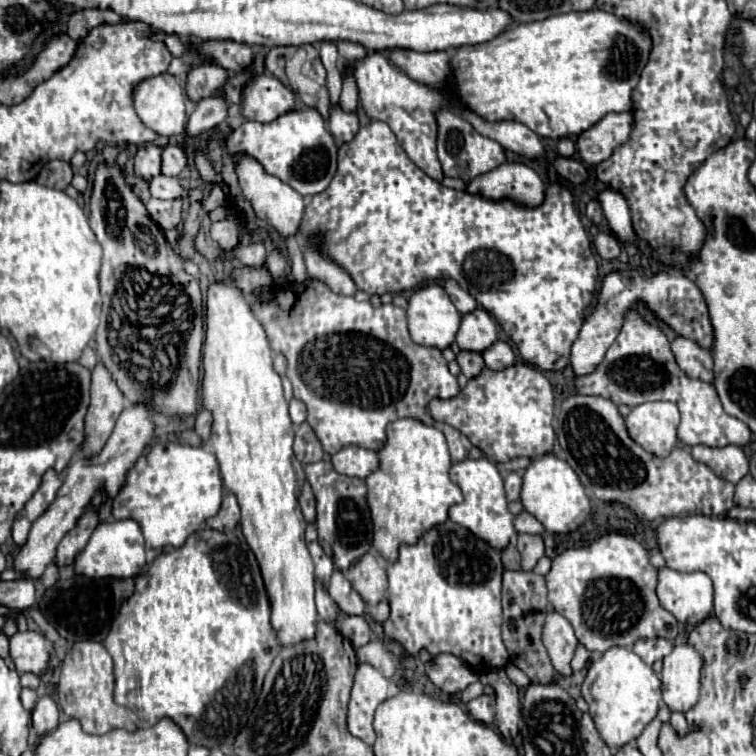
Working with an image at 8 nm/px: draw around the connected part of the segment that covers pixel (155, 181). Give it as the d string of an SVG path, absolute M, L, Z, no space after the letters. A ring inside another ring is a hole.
M167 175L153 177L149 181L149 191L157 199L173 199L173 197L183 195L183 187L179 185L179 181L175 177L167 177Z

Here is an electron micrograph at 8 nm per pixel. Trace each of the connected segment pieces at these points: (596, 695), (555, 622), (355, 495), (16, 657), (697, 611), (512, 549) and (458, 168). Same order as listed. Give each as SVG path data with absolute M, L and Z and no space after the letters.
M611 647L599 659L591 661L587 677L581 685L581 697L589 705L603 741L615 751L637 739L645 725L657 715L661 703L661 681L653 669L627 647Z
M549 611L545 617L545 625L543 625L543 645L549 651L551 663L553 667L561 673L561 675L571 675L571 657L573 651L577 647L577 637L573 633L571 623L559 615L557 611Z
M317 461L305 465L305 475L313 487L317 499L317 529L323 551L333 559L335 569L347 571L351 563L361 559L373 543L373 525L369 517L369 507L365 501L367 487L359 477L347 477L333 469L329 461Z
M25 631L25 633L15 633L9 637L11 643L11 659L17 667L17 673L31 671L35 675L43 675L49 663L49 651L51 643L35 631Z
M663 567L657 577L657 597L677 621L697 625L713 611L713 583L705 573L681 573Z
M509 543L509 545L501 551L501 561L503 561L505 569L519 569L519 551L517 551L515 543Z
M445 109L445 111L437 113L437 123L439 123L437 153L439 153L443 173L447 177L459 177L465 183L469 183L473 177L477 177L481 173L487 173L487 171L493 171L495 167L499 167L507 161L505 149L497 141L493 141L489 137L483 137L477 131L473 131L471 123L465 121L461 115Z

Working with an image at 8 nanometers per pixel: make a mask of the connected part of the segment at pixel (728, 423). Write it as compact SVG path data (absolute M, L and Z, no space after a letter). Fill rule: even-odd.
M629 307L627 311L627 317L625 317L625 323L623 323L623 329L617 337L617 341L609 347L605 359L601 361L601 365L591 373L591 375L583 375L583 377L577 377L575 379L575 387L579 393L583 395L599 395L599 397L605 397L605 399L611 399L615 405L629 405L629 407L637 407L645 401L671 401L679 407L679 413L681 413L681 423L679 423L679 429L677 429L677 435L679 435L679 441L683 445L707 445L707 447L727 447L727 445L749 445L751 443L751 433L749 433L749 427L743 423L743 421L737 421L735 417L729 417L723 407L721 407L721 401L715 393L715 387L711 383L705 383L705 381L699 381L699 379L691 379L677 363L675 363L675 357L671 353L671 347L669 347L669 339L667 335L651 325L649 321L645 321L637 307Z

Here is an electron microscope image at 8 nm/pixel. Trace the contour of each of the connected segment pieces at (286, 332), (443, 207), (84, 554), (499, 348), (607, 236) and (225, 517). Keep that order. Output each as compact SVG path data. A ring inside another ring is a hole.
M317 279L303 281L303 285L299 285L295 295L287 297L285 303L279 303L279 293L273 293L271 301L267 303L255 301L251 309L255 317L261 321L263 329L267 331L267 339L273 353L281 353L287 357L287 377L293 385L295 399L307 405L307 423L315 431L325 453L333 455L337 453L337 449L345 445L361 445L365 449L379 451L381 445L385 445L387 423L401 417L415 417L427 425L439 427L445 433L453 461L461 461L467 457L467 451L471 449L469 439L455 427L441 421L437 423L427 411L427 405L433 397L451 399L459 395L461 389L457 377L449 373L447 361L437 347L419 347L411 341L405 321L405 309L395 305L373 307L371 301L359 303L353 297L333 293L323 281Z
M381 121L361 127L351 143L339 147L337 173L329 187L307 205L301 231L321 231L325 253L353 277L357 289L369 295L411 291L431 279L455 279L487 313L493 311L521 357L543 371L563 371L569 365L571 345L579 337L587 319L585 309L599 287L599 267L591 253L591 241L567 187L549 185L545 201L537 209L519 207L513 201L495 203L449 189L427 177L407 157L389 125Z
M113 521L113 523L101 523L89 543L85 545L83 551L77 553L77 557L73 559L73 571L75 575L83 575L89 579L105 579L105 577L113 577L113 579L127 579L127 577L135 577L141 571L141 565L145 567L145 547L143 547L143 535L141 529L135 521Z
M495 341L491 347L487 347L483 351L483 359L485 359L485 365L489 369L505 369L509 365L513 365L515 361L515 353L513 349L509 347L509 343L505 341Z
M599 233L595 237L593 245L595 245L597 253L601 255L601 259L615 259L615 257L619 257L619 241L611 233Z
M225 493L221 509L215 517L207 519L207 525L211 529L221 529L221 531L231 531L239 523L239 505L233 493Z

